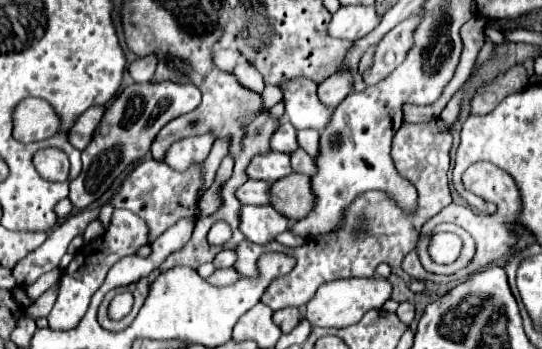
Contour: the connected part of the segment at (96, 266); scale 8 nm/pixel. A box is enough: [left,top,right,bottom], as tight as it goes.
[47,209,147,329]

